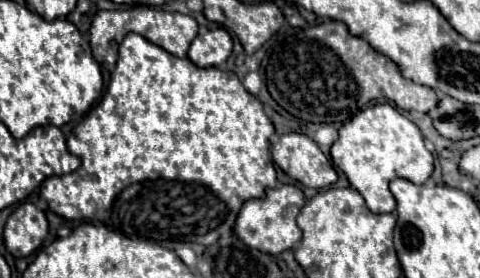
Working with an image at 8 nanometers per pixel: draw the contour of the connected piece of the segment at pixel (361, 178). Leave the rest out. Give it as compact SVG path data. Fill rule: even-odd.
M388 103L370 105L344 123L338 133L340 135L330 149L332 161L344 171L350 185L364 197L372 213L392 213L396 209L396 199L388 191L388 183L392 179L404 177L422 185L434 169L434 157L424 147L420 129Z

